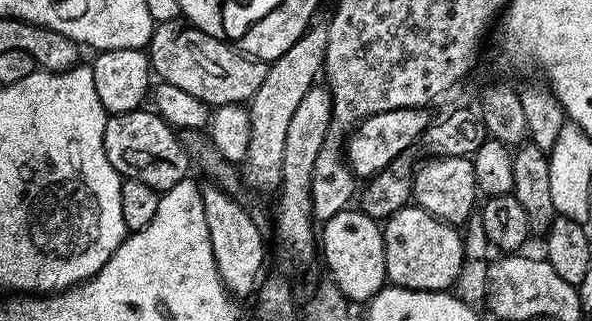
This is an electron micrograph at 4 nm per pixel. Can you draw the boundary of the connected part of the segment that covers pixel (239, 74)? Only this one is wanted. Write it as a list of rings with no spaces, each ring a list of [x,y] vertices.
[[[186,21],[158,24],[149,44],[149,58],[152,72],[162,82],[177,85],[177,89],[197,97],[197,101],[205,101],[212,108],[230,103],[246,104],[257,93],[257,89],[261,89],[261,81],[265,81],[268,68],[264,60],[252,59],[250,55],[236,51],[230,43],[222,43],[217,37],[209,37]]]

